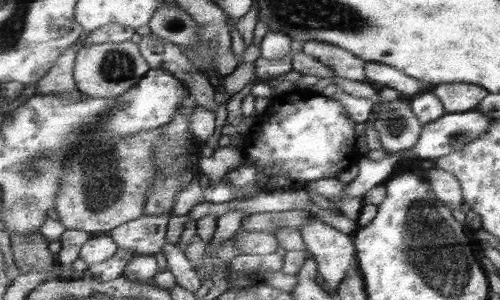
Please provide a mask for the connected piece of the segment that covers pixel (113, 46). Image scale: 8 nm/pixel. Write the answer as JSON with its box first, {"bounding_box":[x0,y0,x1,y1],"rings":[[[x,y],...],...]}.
{"bounding_box":[74,40,151,98],"rings":[[[126,40],[122,43],[103,43],[82,46],[74,62],[77,88],[87,97],[114,98],[132,89],[147,74],[151,66],[140,53],[139,44]]]}

